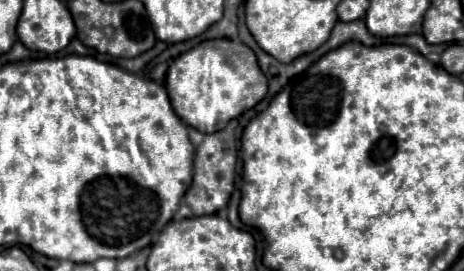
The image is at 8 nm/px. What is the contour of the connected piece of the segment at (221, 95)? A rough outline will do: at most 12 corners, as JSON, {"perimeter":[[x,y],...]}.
{"perimeter":[[240,40],[200,42],[174,60],[174,112],[212,134],[268,92]]}

